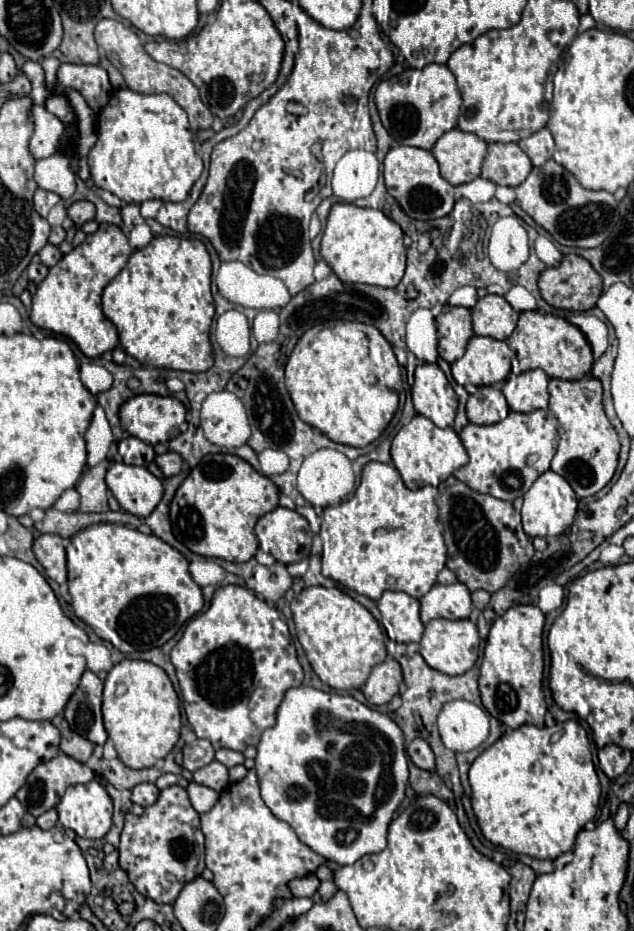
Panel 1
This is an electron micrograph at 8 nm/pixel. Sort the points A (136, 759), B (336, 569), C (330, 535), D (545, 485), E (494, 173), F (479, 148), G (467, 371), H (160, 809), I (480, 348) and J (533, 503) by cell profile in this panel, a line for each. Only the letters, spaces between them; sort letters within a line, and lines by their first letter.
A
B C
D J
E
F
G I
H

